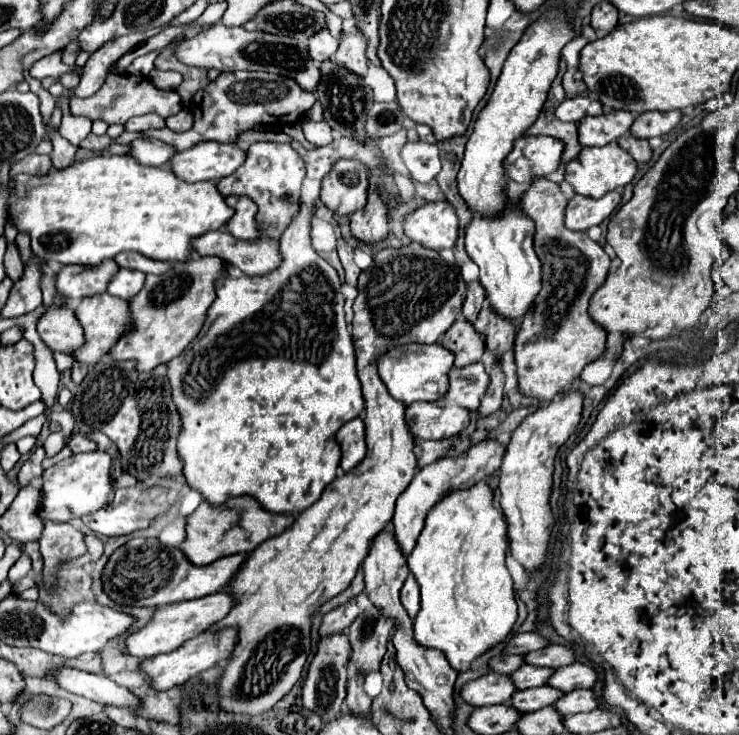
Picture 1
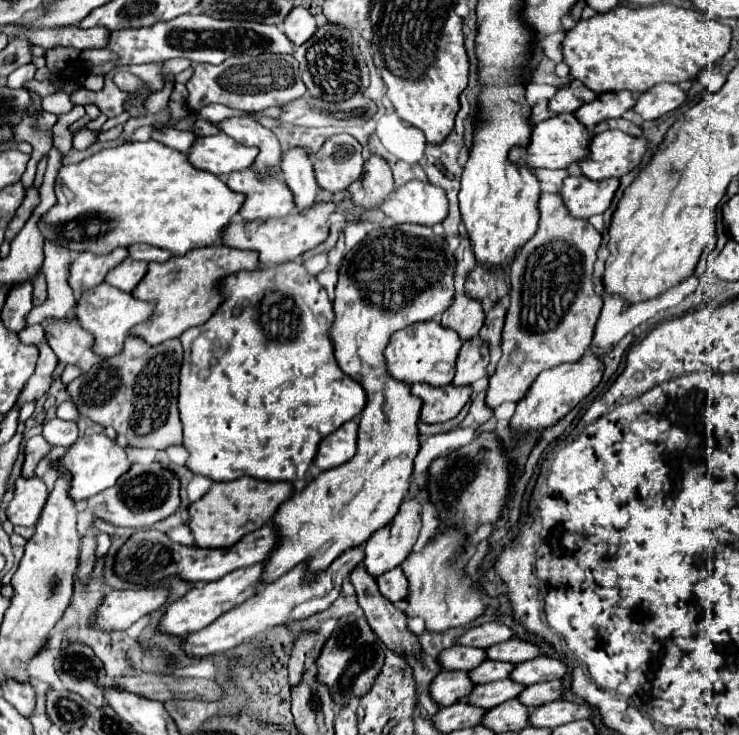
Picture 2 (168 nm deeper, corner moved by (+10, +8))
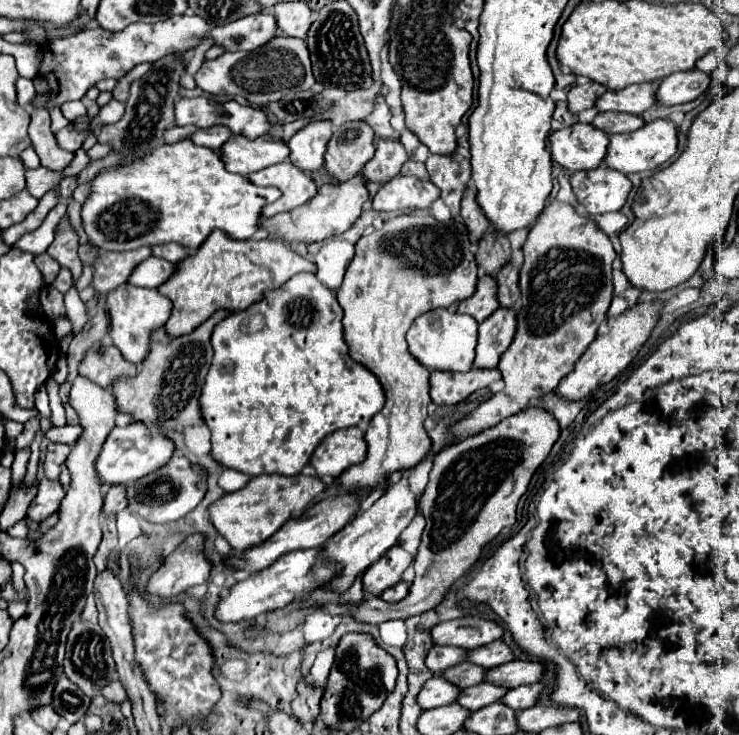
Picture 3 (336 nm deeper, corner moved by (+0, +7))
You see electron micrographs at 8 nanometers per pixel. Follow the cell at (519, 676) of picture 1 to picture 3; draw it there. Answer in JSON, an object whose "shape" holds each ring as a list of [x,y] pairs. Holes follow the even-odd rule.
{"shape":[[[464,661],[464,663],[448,669],[442,677],[446,677],[448,681],[454,681],[454,685],[466,689],[466,687],[472,687],[472,685],[482,683],[486,679],[486,673],[488,673],[486,667],[476,665],[476,663],[470,663],[470,661]]]}

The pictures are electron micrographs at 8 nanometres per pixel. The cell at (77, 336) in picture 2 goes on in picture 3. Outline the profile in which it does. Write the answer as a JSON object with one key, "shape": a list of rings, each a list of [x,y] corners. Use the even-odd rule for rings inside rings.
{"shape":[[[100,345],[88,349],[80,367],[80,375],[86,375],[94,383],[108,387],[118,377],[130,377],[138,373],[138,367],[122,357],[122,353],[114,345]]]}

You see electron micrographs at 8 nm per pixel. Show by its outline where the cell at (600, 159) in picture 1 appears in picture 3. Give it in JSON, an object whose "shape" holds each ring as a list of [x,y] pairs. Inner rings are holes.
{"shape":[[[656,119],[652,123],[646,123],[642,129],[632,131],[632,133],[622,133],[622,135],[612,135],[608,153],[604,157],[604,165],[610,169],[616,169],[624,175],[628,173],[638,173],[638,171],[652,171],[658,165],[666,163],[678,147],[678,137],[676,137],[676,125],[670,123],[668,119]]]}

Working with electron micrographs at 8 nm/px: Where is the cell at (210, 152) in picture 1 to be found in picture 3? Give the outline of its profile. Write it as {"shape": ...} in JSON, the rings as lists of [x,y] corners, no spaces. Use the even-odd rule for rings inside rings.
{"shape":[[[234,135],[220,149],[220,159],[224,159],[226,169],[244,177],[258,169],[282,163],[288,159],[288,155],[290,149],[280,139],[274,139],[270,135],[258,137],[256,141],[250,141],[242,135]]]}

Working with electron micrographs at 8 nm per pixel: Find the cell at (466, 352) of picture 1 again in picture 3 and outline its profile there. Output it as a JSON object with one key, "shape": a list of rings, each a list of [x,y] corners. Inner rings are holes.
{"shape":[[[482,275],[476,285],[476,293],[458,303],[458,313],[466,313],[474,317],[478,323],[486,321],[498,309],[496,301],[496,279],[490,275]]]}

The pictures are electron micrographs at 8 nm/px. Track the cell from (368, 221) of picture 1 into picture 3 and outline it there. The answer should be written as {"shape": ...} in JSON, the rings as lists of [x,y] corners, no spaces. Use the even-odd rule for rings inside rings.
{"shape":[[[380,139],[376,143],[376,153],[374,157],[366,163],[366,167],[362,169],[362,179],[366,183],[388,183],[390,179],[394,179],[402,165],[408,161],[408,153],[404,151],[404,147],[398,141],[388,141],[388,139]]]}

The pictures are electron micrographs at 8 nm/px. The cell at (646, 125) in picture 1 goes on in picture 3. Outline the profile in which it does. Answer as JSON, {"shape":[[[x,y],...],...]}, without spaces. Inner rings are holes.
{"shape":[[[698,69],[668,75],[666,79],[660,81],[660,85],[656,89],[656,101],[666,107],[694,101],[700,93],[706,91],[710,81],[712,79]]]}

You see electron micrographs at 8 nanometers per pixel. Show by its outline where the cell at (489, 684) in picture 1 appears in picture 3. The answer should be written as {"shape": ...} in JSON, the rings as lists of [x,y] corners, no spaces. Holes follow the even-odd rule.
{"shape":[[[432,677],[426,681],[418,695],[418,703],[422,709],[434,709],[434,707],[444,707],[456,703],[460,693],[460,687],[454,683],[446,683],[442,677]]]}

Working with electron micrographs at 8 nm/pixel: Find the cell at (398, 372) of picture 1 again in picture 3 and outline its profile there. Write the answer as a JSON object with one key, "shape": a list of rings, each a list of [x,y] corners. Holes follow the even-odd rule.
{"shape":[[[434,309],[426,315],[420,315],[410,327],[406,341],[408,351],[416,361],[434,371],[470,371],[474,361],[478,323],[468,315],[458,315],[448,309]]]}

